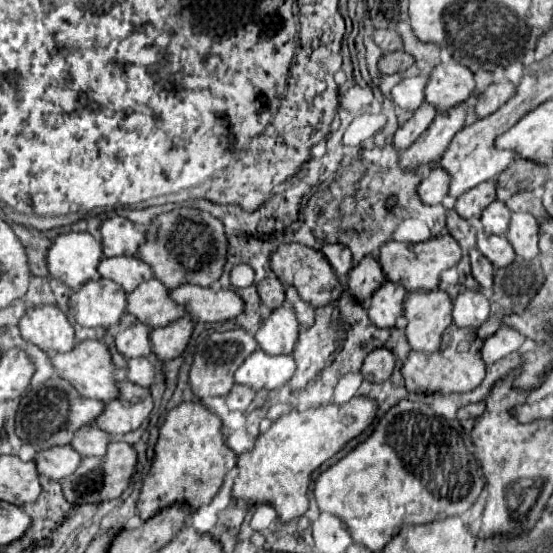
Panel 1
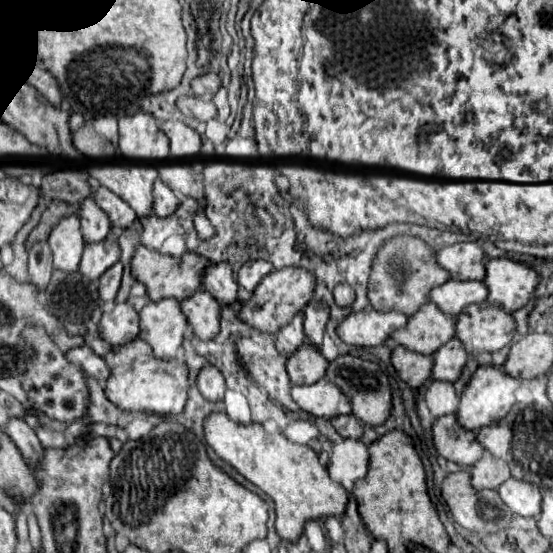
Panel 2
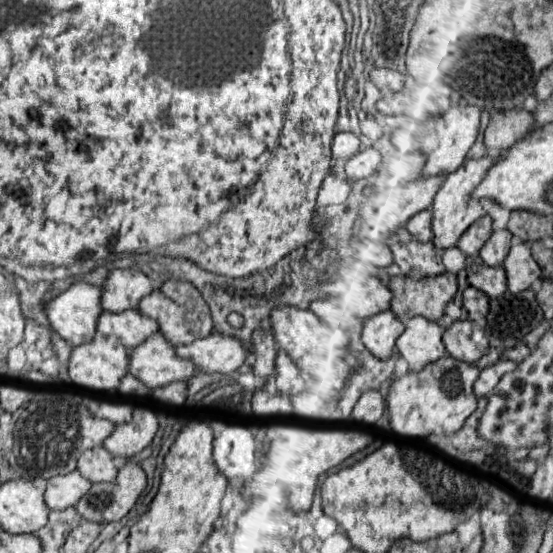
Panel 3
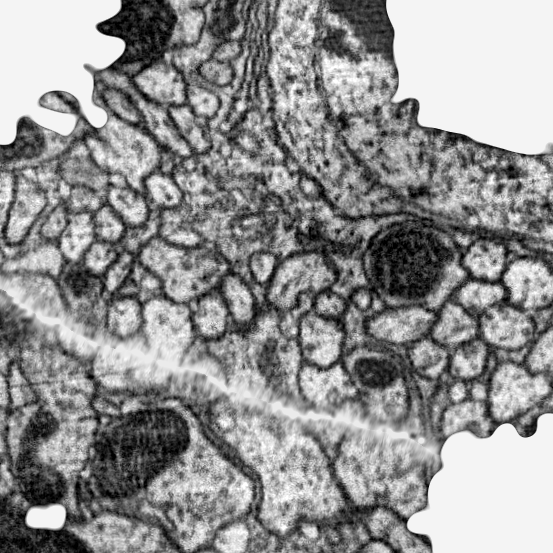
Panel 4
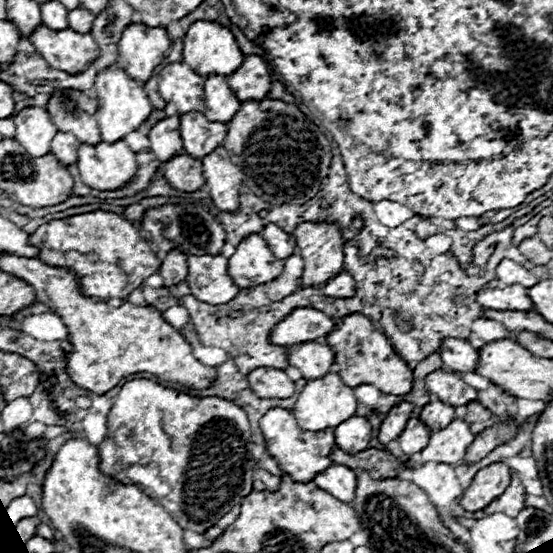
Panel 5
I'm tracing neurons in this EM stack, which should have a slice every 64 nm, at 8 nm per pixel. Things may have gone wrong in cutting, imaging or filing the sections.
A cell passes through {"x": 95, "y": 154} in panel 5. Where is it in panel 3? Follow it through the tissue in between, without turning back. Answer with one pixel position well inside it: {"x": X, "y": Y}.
{"x": 128, "y": 441}

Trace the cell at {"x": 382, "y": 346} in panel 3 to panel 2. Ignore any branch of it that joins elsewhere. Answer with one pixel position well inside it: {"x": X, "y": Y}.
{"x": 201, "y": 311}

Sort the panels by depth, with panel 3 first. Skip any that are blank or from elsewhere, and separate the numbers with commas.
3, 2, 1, 4, 5

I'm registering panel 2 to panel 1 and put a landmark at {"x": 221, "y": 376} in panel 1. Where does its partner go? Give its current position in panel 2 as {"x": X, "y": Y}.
{"x": 365, "y": 403}

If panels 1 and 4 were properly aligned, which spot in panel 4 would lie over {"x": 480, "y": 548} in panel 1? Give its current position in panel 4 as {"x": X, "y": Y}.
{"x": 85, "y": 544}

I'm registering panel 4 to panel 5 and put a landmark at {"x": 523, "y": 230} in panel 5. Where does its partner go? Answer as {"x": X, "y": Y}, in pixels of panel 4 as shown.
{"x": 240, "y": 76}

